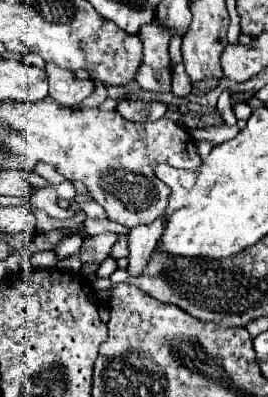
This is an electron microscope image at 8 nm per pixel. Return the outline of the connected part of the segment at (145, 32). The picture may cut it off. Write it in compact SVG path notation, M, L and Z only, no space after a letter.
M158 23L144 25L138 33L144 43L144 61L138 71L138 85L146 91L154 93L170 93L170 55L168 41L170 35L158 27Z

